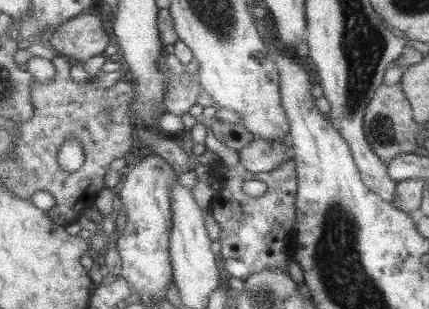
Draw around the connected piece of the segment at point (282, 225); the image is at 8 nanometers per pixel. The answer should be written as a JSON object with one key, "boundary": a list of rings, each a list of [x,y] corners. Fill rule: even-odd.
{"boundary":[[[219,158],[209,167],[217,186],[216,193],[223,197],[213,201],[213,213],[221,228],[222,253],[219,260],[224,275],[245,280],[265,269],[290,271],[295,231],[300,222],[297,219],[299,177],[296,161],[289,158],[281,166],[263,173],[263,177],[245,169],[240,161],[229,166]],[[254,179],[261,179],[268,185],[266,192],[258,198],[245,193],[247,185],[251,185]]]}

